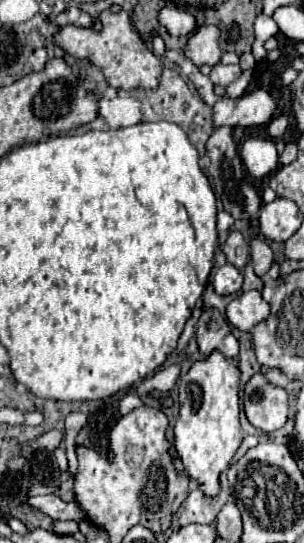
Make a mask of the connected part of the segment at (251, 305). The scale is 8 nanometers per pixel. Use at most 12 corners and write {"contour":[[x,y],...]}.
{"contour":[[243,292],[227,304],[227,322],[241,330],[269,316],[261,292]]}

